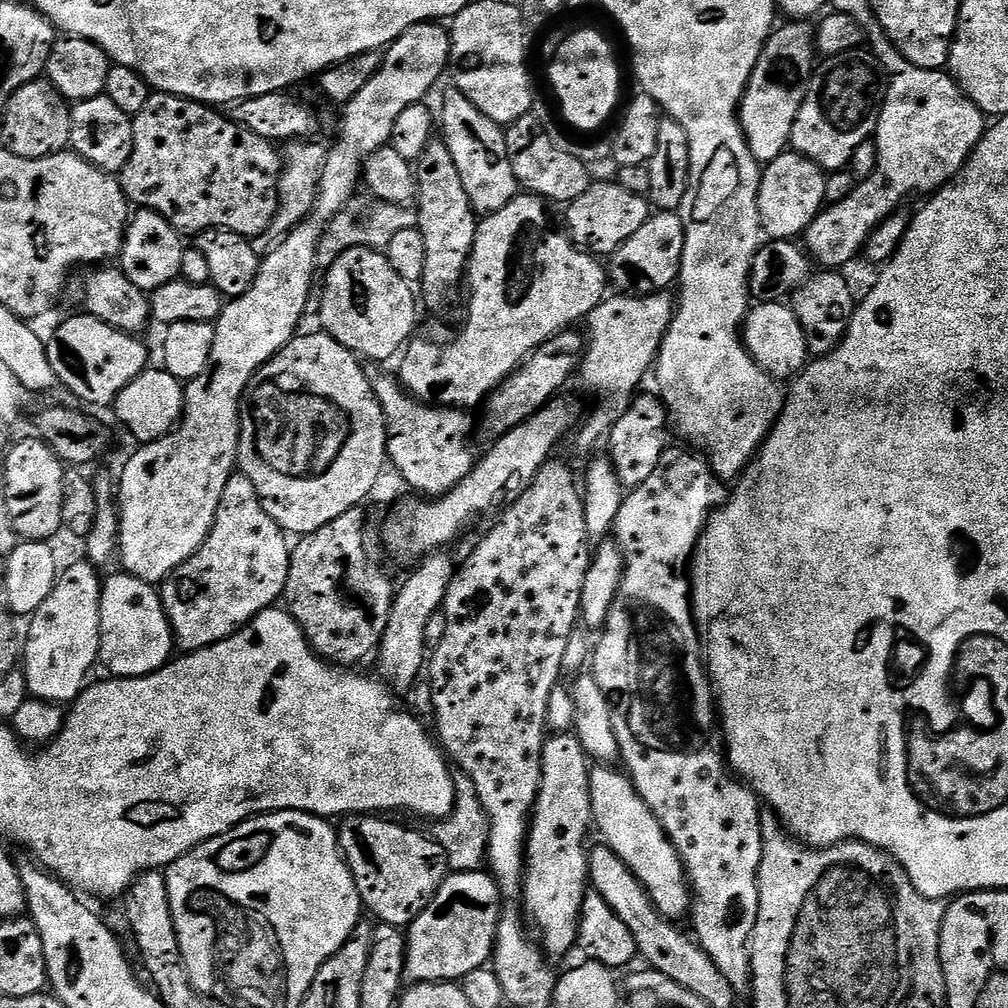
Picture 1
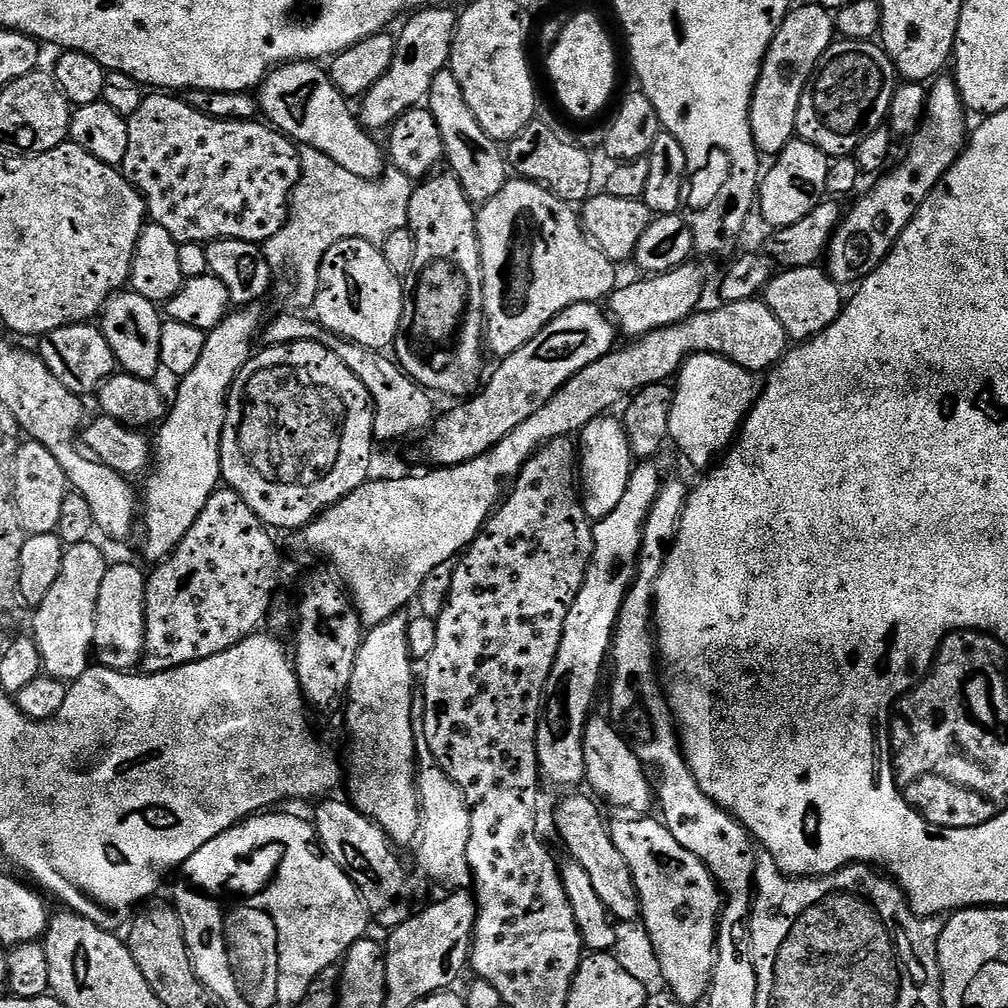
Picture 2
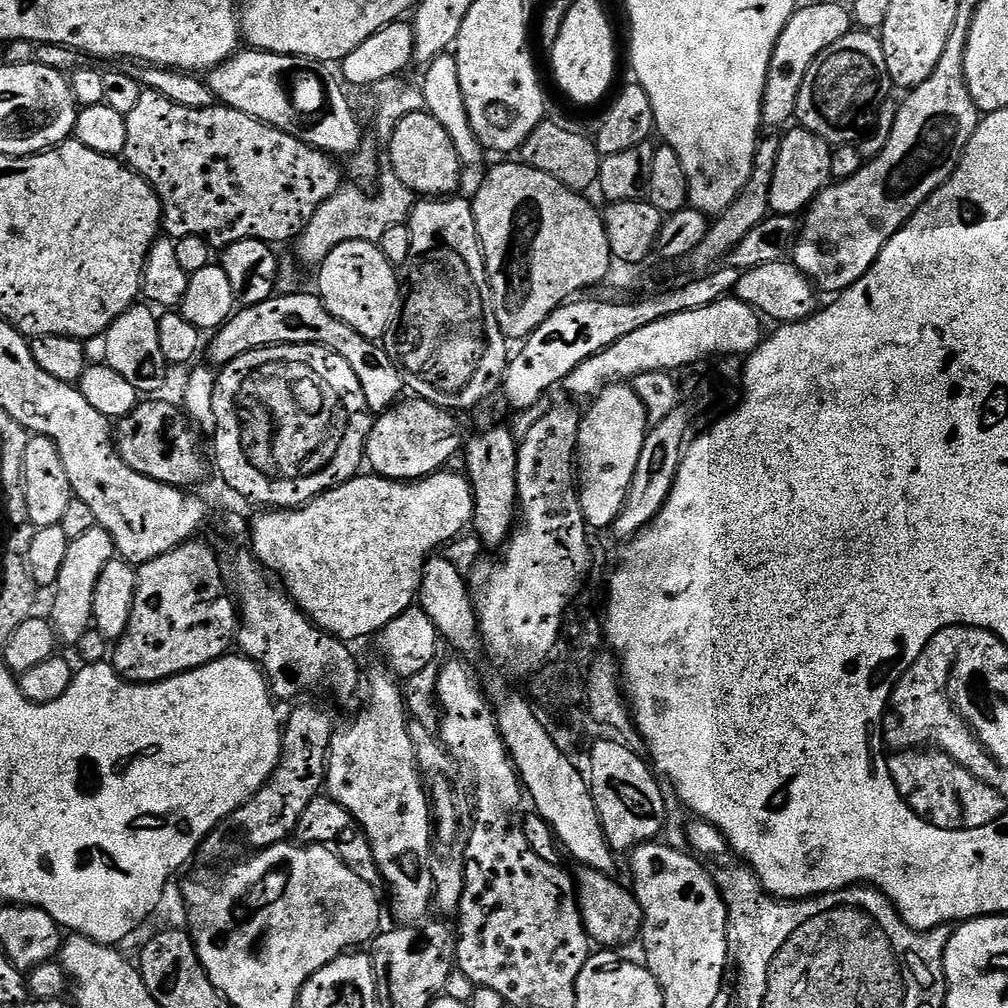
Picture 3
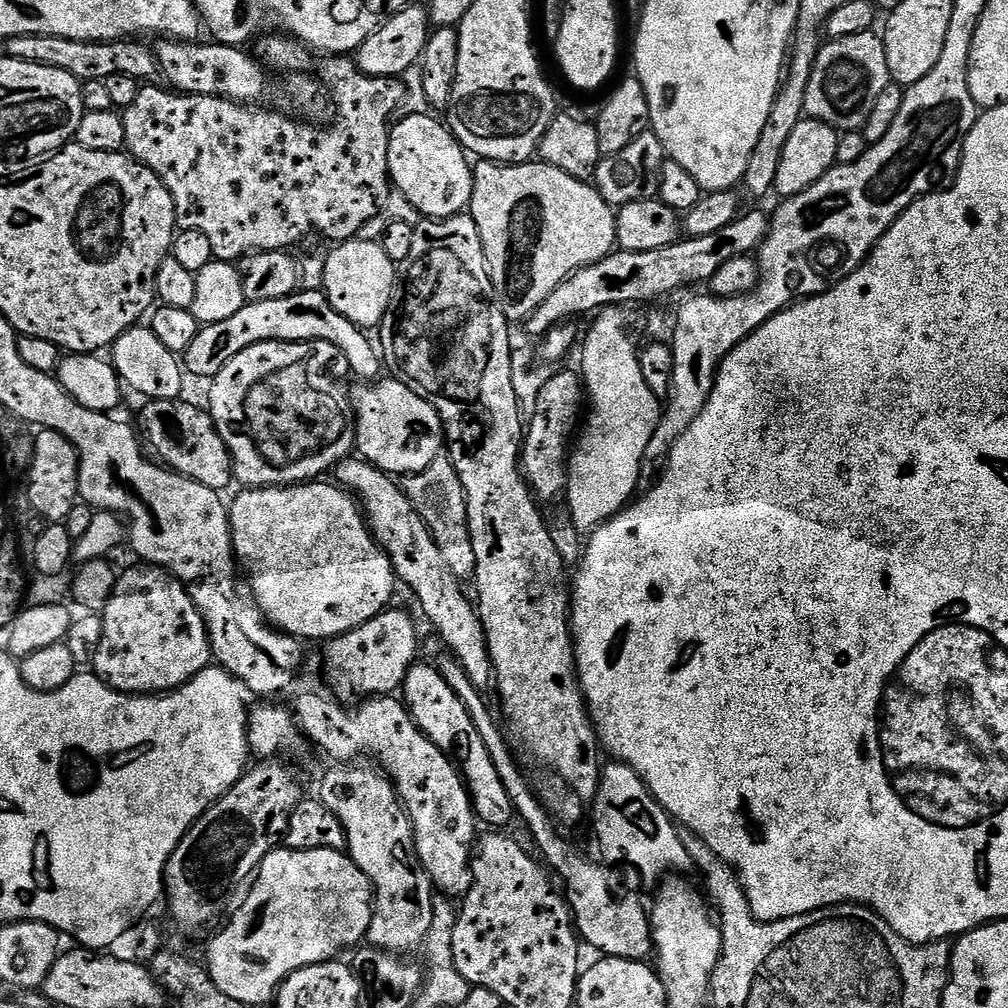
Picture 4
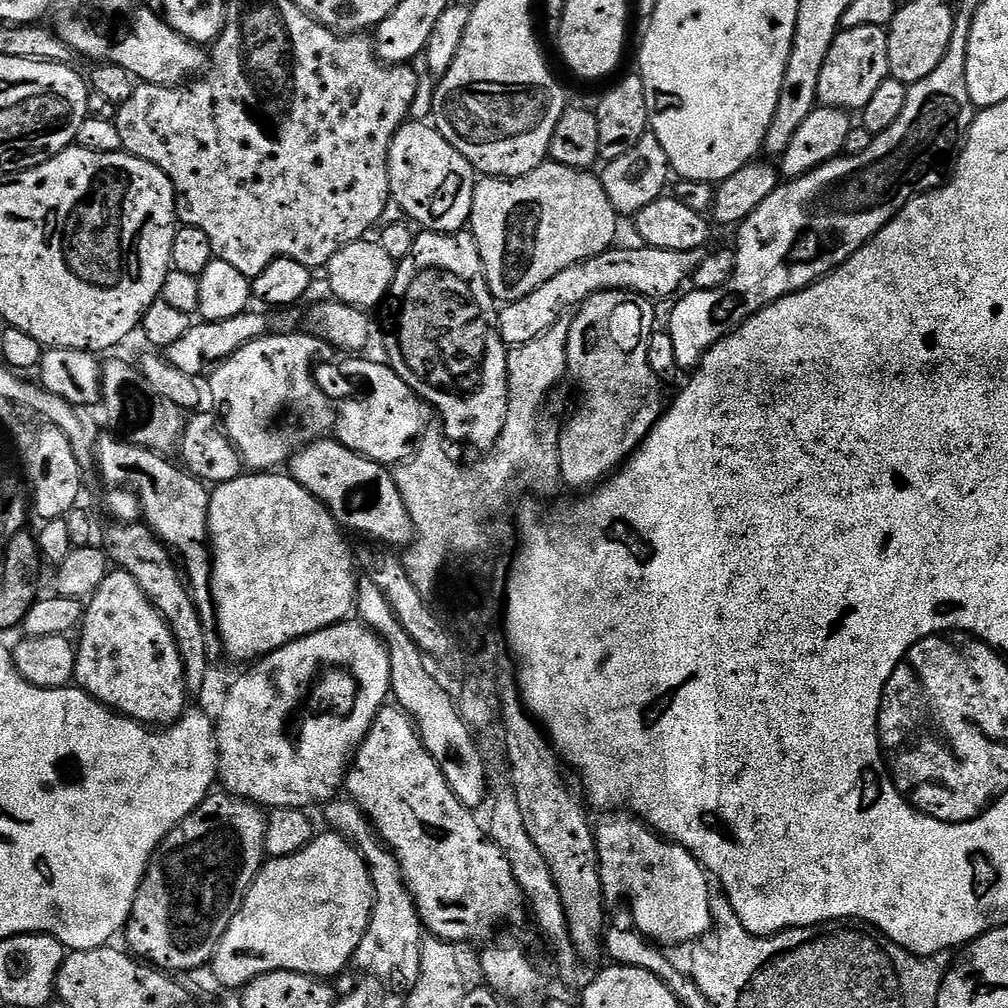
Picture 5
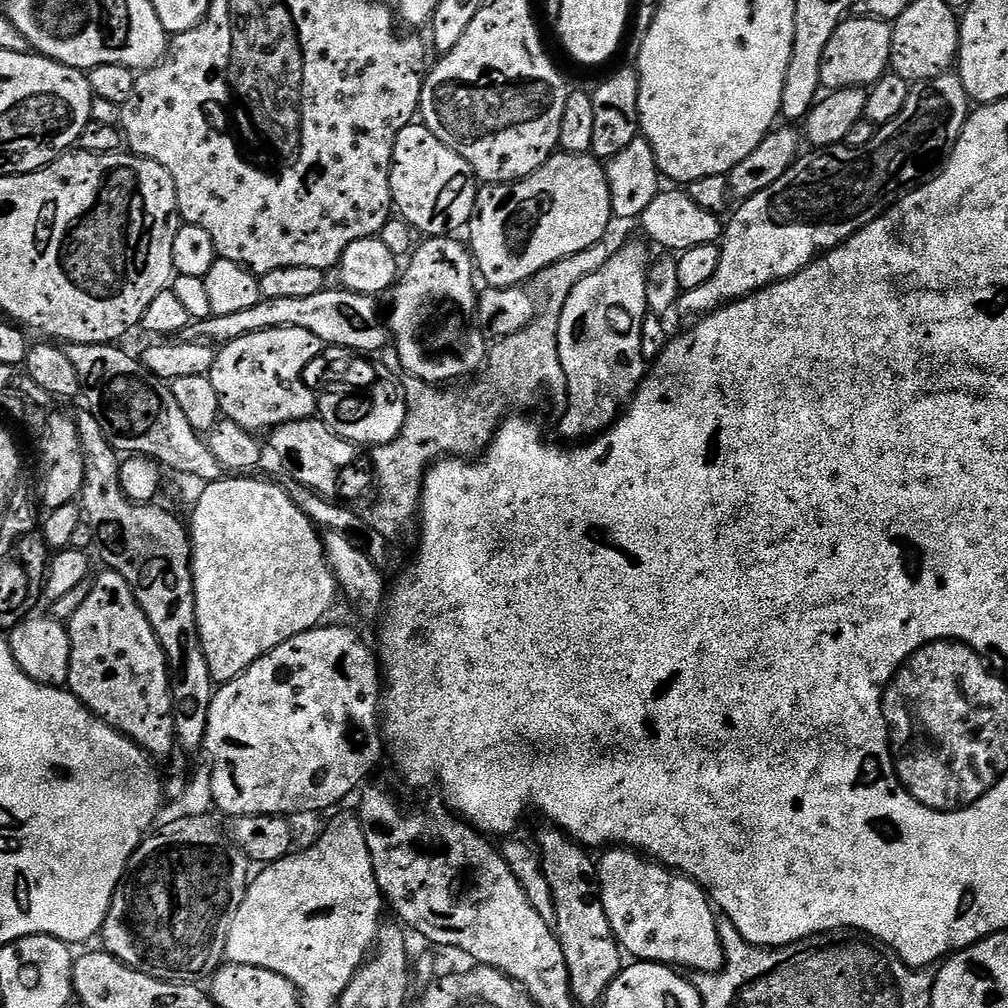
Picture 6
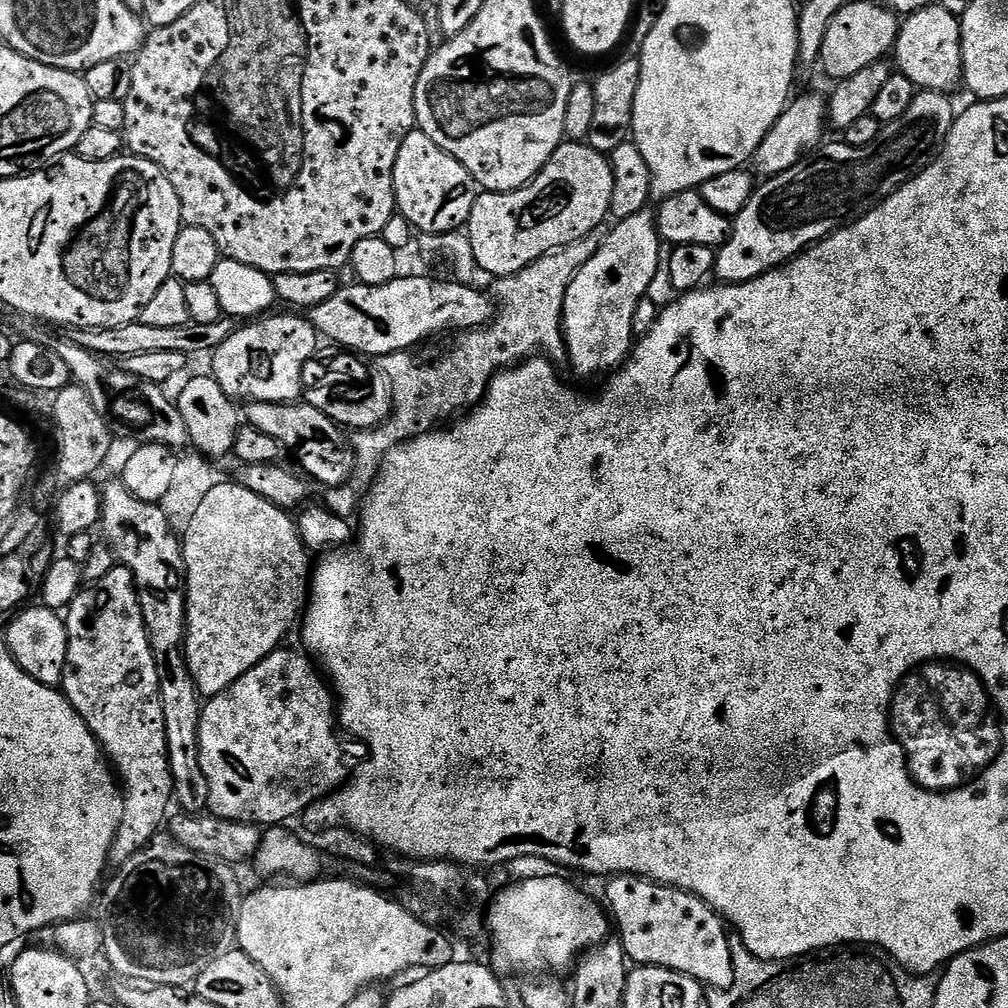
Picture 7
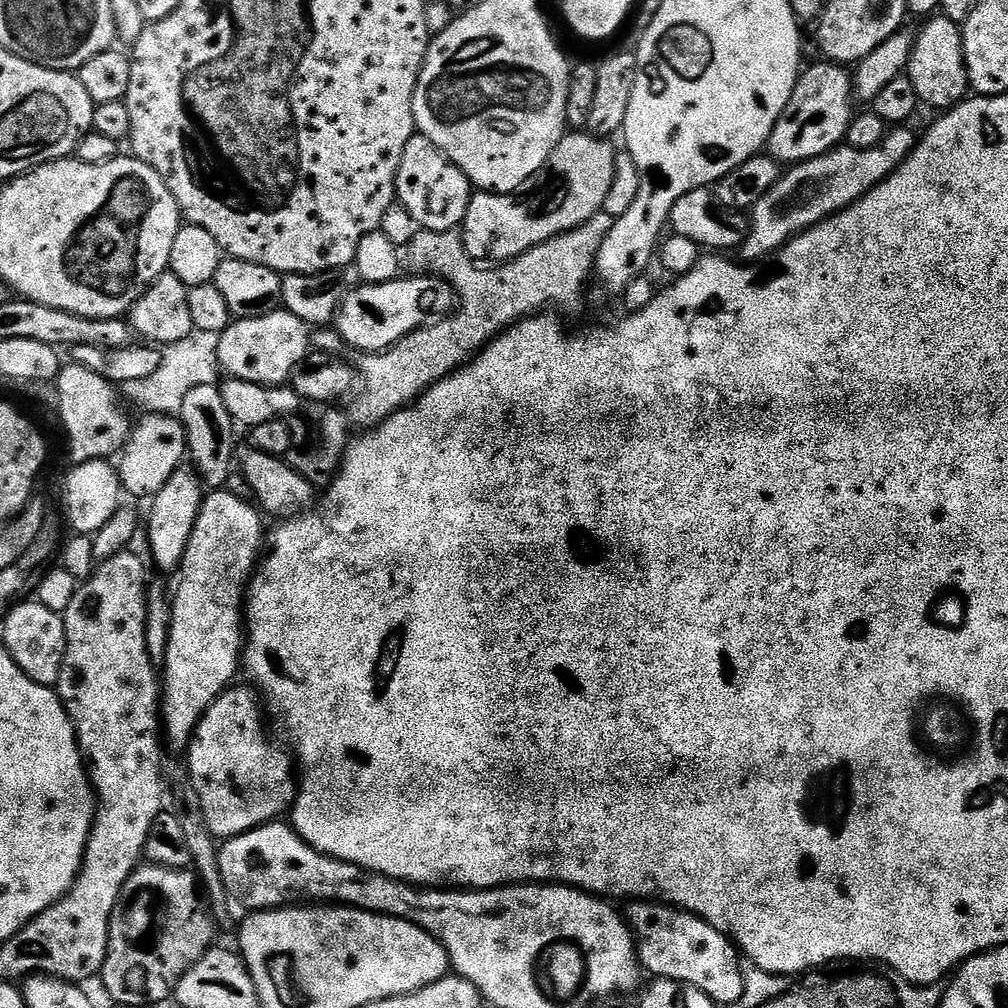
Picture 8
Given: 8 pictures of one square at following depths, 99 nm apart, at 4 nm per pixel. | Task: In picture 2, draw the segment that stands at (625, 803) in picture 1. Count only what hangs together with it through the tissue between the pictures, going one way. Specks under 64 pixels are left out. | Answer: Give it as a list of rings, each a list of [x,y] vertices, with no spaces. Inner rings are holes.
[[[624,818],[628,820],[612,820],[610,831],[614,838],[614,846],[618,846],[622,858],[632,871],[636,883],[636,893],[640,895],[639,919],[649,932],[653,943],[654,954],[657,955],[661,967],[663,983],[668,983],[667,991],[680,1001],[681,1005],[696,1004],[708,995],[708,987],[712,985],[712,971],[716,965],[716,934],[722,911],[722,893],[710,870],[659,819]]]

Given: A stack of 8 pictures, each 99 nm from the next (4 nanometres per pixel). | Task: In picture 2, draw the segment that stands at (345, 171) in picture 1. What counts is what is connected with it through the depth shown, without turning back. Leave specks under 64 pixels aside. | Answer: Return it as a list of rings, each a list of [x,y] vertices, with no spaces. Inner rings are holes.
[[[421,8],[407,17],[408,25],[398,32],[396,56],[390,70],[368,92],[358,104],[358,119],[369,130],[391,129],[403,112],[423,105],[434,78],[449,67],[452,59],[452,43],[456,37],[458,16],[450,8]],[[236,310],[229,314],[223,322],[220,323],[212,332],[206,335],[206,346],[202,346],[202,358],[198,358],[197,364],[194,365],[194,370],[190,370],[190,374],[186,374],[179,381],[180,389],[176,392],[176,404],[171,405],[170,411],[164,417],[162,423],[159,425],[156,440],[154,436],[154,463],[151,465],[150,471],[147,473],[146,479],[143,481],[144,492],[142,488],[142,528],[144,524],[144,556],[151,562],[159,562],[176,551],[176,547],[180,545],[182,540],[186,538],[186,534],[190,534],[190,526],[194,526],[194,522],[198,522],[198,514],[202,514],[202,510],[206,506],[206,502],[218,490],[218,485],[221,483],[222,477],[220,475],[220,459],[222,458],[222,438],[224,437],[224,423],[226,422],[226,410],[228,409],[228,393],[232,387],[233,382],[236,381],[236,375],[242,370],[242,366],[246,366],[246,362],[254,354],[254,347],[252,343],[255,342],[256,336],[258,340],[258,333],[262,328],[262,320],[260,324],[260,316],[256,310]]]

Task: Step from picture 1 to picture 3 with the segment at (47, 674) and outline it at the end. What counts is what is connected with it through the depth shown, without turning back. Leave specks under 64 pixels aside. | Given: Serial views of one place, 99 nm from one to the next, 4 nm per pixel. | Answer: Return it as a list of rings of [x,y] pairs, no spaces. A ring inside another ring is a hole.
[[[102,527],[86,530],[82,538],[74,538],[68,542],[66,558],[62,561],[62,570],[58,574],[52,596],[52,613],[50,619],[52,627],[56,629],[59,643],[76,644],[92,624],[92,595],[94,586],[98,582],[98,574],[106,570],[106,562],[110,562],[117,555],[114,542],[110,534]]]

